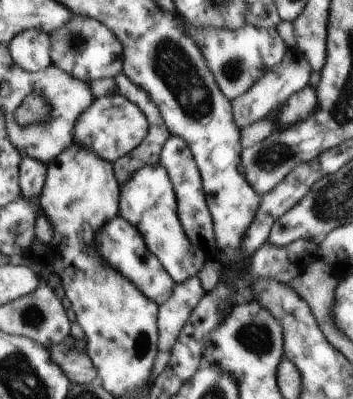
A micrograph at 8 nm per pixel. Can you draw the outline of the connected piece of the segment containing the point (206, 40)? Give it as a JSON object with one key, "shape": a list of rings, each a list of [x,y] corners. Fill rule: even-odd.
{"shape":[[[179,17],[186,34],[201,48],[209,71],[227,99],[234,100],[247,93],[251,86],[272,67],[278,66],[289,46],[274,27],[260,28],[245,24],[237,29],[196,28]]]}

